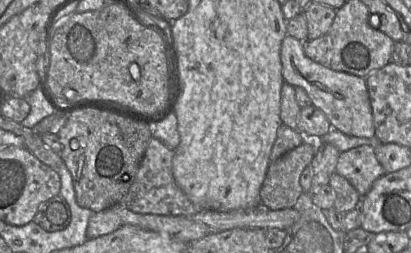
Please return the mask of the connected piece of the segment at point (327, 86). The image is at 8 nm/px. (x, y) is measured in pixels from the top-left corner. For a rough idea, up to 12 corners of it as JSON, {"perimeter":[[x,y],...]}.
{"perimeter":[[290,35],[284,81],[302,87],[333,129],[374,137],[365,78],[305,55]]}

